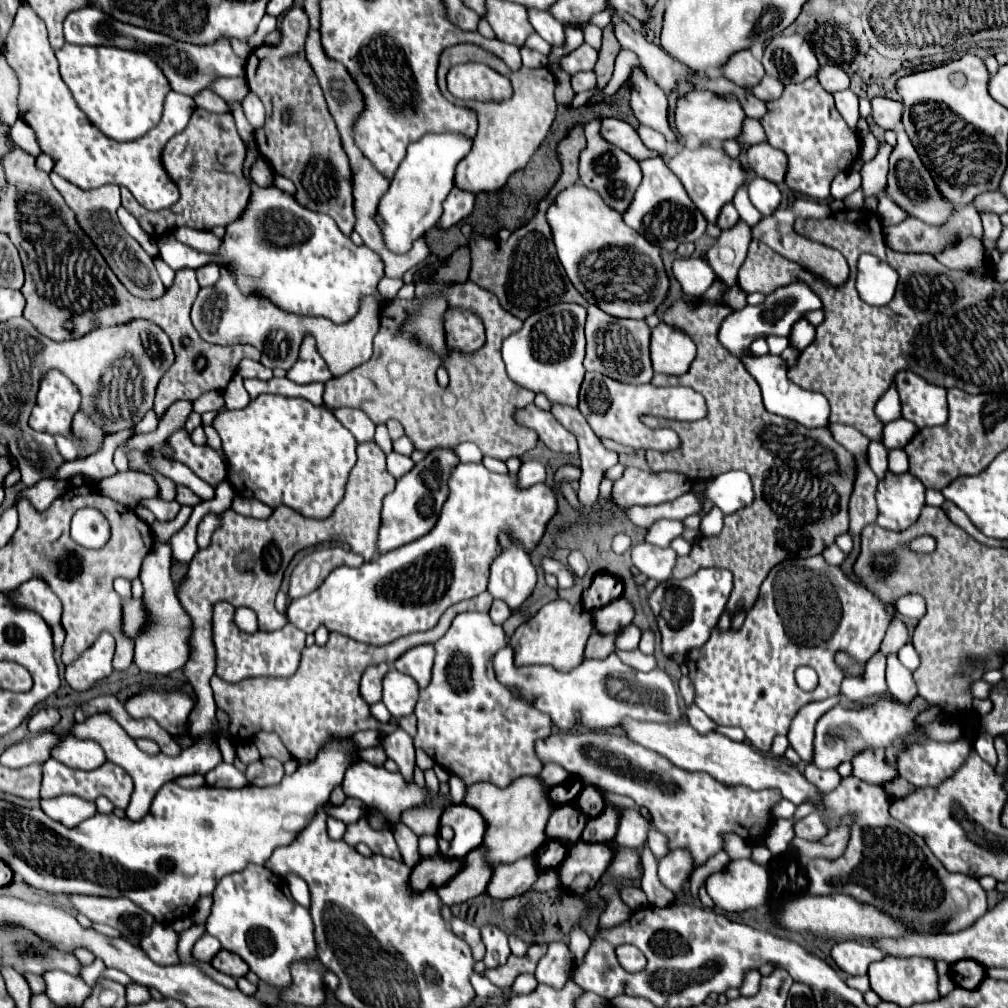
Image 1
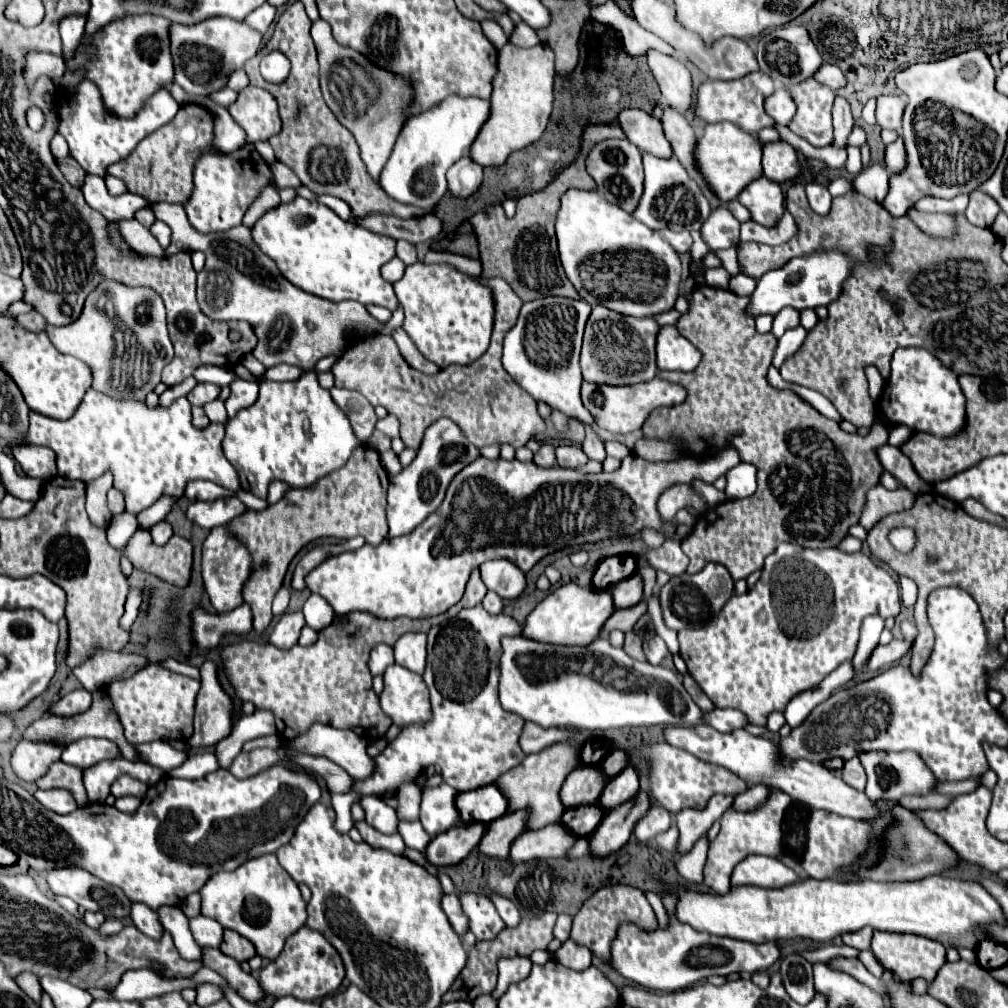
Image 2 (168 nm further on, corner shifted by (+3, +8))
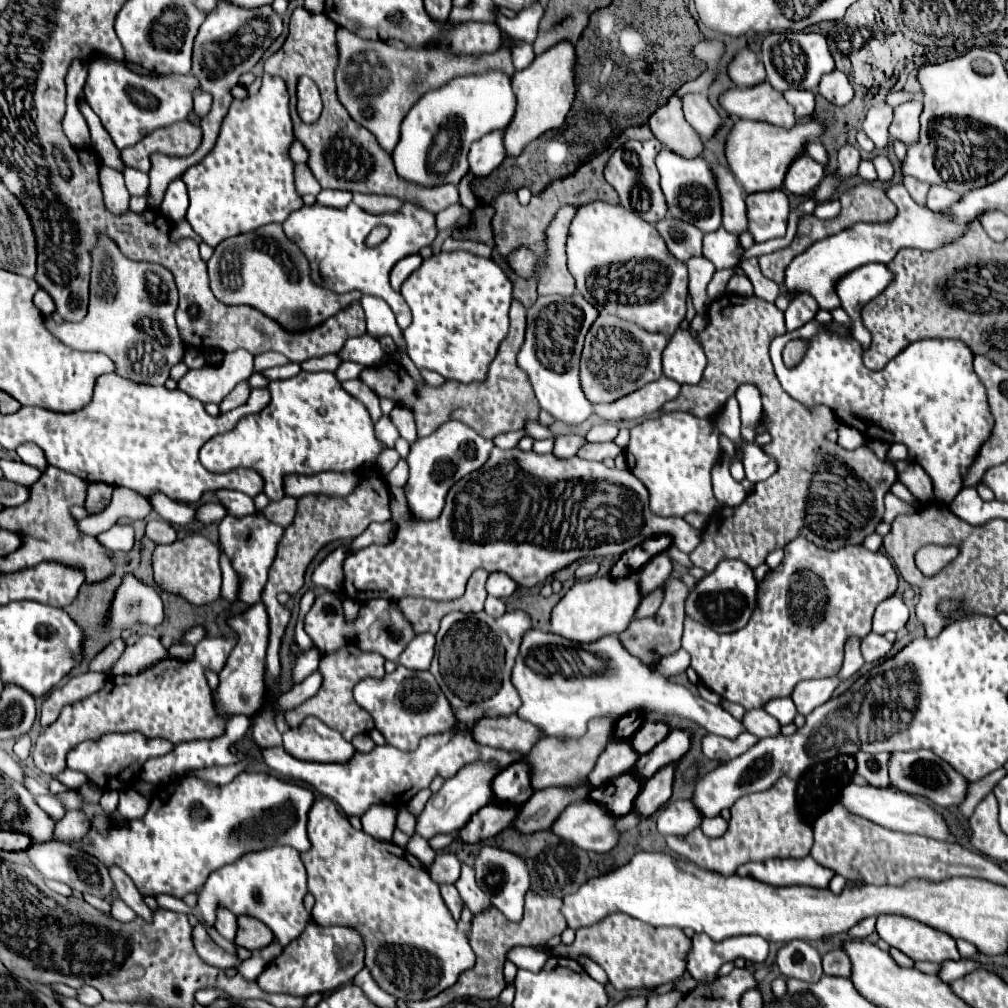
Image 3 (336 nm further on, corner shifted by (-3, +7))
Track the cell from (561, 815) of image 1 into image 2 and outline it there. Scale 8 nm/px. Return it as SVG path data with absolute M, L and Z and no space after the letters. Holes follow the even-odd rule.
M578 766L564 782L560 790L560 800L564 808L580 808L594 804L604 788L600 772L594 766Z

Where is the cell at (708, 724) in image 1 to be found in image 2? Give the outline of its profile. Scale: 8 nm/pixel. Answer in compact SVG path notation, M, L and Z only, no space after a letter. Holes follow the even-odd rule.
M714 708L710 712L704 712L704 724L716 728L718 732L730 732L734 728L744 728L748 724L748 720L738 710L718 710L718 708Z

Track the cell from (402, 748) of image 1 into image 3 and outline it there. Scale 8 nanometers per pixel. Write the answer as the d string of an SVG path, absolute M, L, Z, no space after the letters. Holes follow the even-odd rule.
M400 807L398 819L396 819L396 827L398 827L400 831L404 831L406 835L414 835L414 821L416 821L416 817L410 815L404 807Z

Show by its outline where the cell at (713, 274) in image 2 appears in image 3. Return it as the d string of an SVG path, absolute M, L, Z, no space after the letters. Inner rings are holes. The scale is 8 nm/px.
M716 229L712 233L704 235L704 257L714 263L716 269L728 269L738 265L738 259L742 255L738 237L732 233L726 233L726 229Z

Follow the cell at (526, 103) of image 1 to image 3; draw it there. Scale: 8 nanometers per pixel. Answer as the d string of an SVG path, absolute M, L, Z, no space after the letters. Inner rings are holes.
M560 41L554 47L550 47L546 53L538 55L528 69L514 73L512 89L518 99L518 105L516 105L516 115L510 121L504 135L508 157L518 157L530 141L538 139L542 133L550 129L560 129L564 125L576 95L574 65L576 65L574 45L570 45L570 41Z

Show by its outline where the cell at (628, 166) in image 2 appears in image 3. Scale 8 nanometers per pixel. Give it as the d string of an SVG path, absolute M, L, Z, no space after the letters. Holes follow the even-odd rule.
M650 139L650 141L628 141L626 145L622 145L608 161L606 169L604 169L604 177L606 181L618 191L620 195L620 205L636 215L640 215L644 221L648 223L656 223L662 217L666 217L668 213L668 205L664 199L664 193L660 189L660 175L656 169L656 155L660 153L662 143L658 139Z

